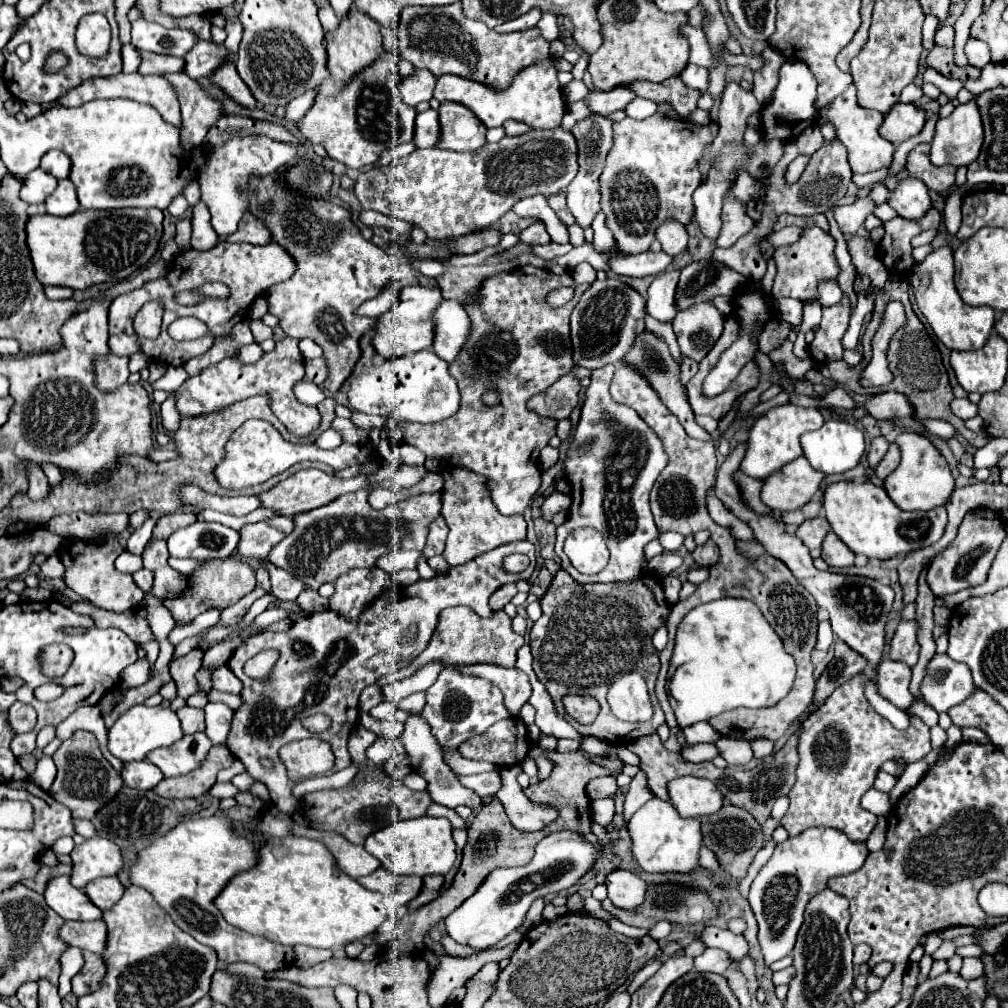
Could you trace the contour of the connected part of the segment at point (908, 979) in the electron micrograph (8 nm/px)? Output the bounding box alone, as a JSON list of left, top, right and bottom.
[903,963,919,989]

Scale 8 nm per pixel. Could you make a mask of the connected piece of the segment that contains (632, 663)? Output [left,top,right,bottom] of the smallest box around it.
[529,569,669,741]

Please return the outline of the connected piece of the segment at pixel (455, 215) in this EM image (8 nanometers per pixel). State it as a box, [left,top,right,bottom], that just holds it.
[355,125,577,239]

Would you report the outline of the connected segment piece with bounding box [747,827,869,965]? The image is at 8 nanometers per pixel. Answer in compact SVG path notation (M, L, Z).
M827 827L805 829L805 833L777 843L771 859L763 865L761 873L751 883L747 897L759 923L759 943L767 965L783 959L793 951L809 899L821 893L831 877L857 871L867 855L869 851L865 845L853 843L845 837L845 833Z

